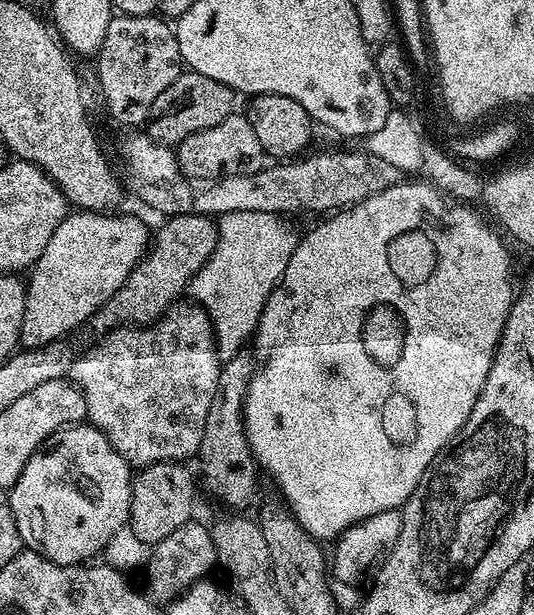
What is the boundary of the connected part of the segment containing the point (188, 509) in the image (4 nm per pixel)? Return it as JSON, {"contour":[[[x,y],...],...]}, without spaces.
{"contour":[[[183,462],[151,463],[135,472],[132,480],[132,496],[128,517],[130,526],[142,541],[149,545],[161,543],[178,525],[186,525],[193,518],[192,502],[196,499],[196,487],[192,484],[192,475]]]}

